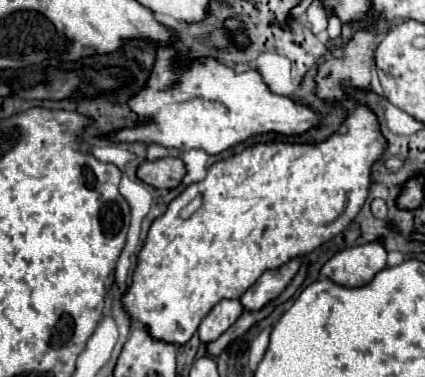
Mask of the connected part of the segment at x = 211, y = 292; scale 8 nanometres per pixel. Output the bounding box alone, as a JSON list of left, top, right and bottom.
[122,102,386,346]

